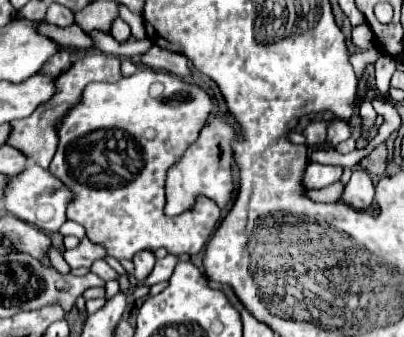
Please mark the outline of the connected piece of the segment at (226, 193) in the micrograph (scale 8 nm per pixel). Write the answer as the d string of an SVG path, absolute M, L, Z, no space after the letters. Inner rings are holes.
M209 120L209 124L203 126L199 138L195 144L191 144L177 166L173 166L167 174L167 204L165 214L175 214L191 208L195 198L199 194L215 200L219 208L223 208L233 194L233 176L231 176L231 164L233 164L233 150L231 140L235 138L235 128L229 122L223 120Z

